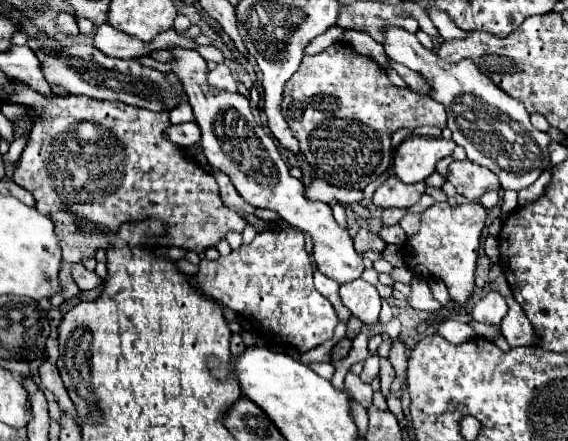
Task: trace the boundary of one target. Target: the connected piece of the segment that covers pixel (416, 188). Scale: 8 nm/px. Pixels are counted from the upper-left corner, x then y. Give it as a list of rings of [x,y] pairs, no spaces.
[[[390,175],[374,193],[372,203],[380,209],[388,207],[410,207],[420,201],[420,197],[426,191],[426,183],[414,183],[406,185],[396,175]]]

